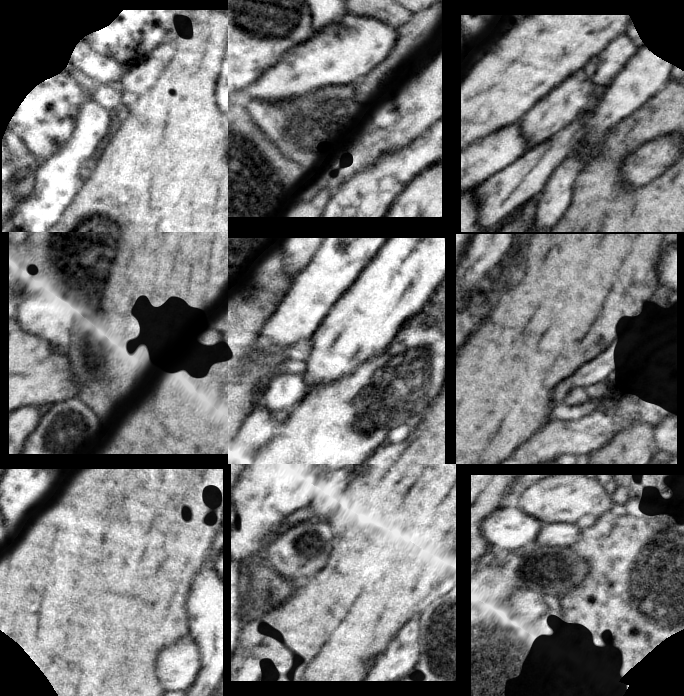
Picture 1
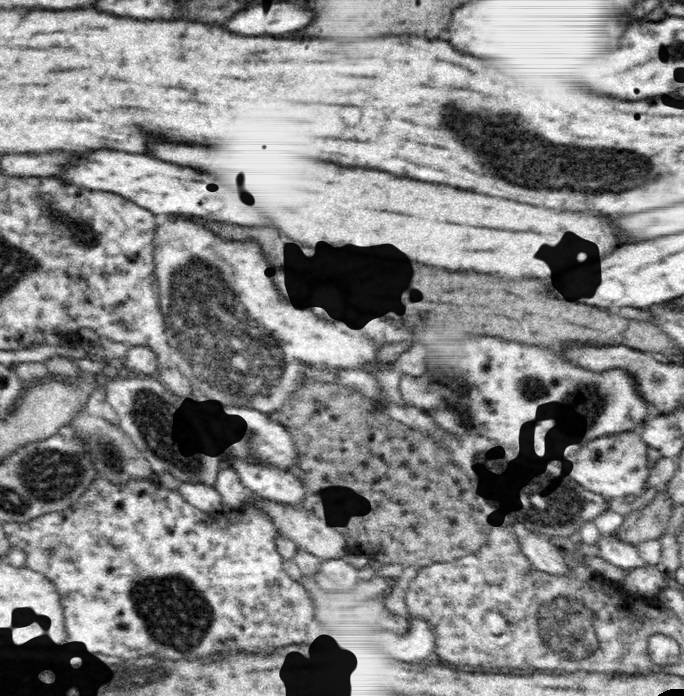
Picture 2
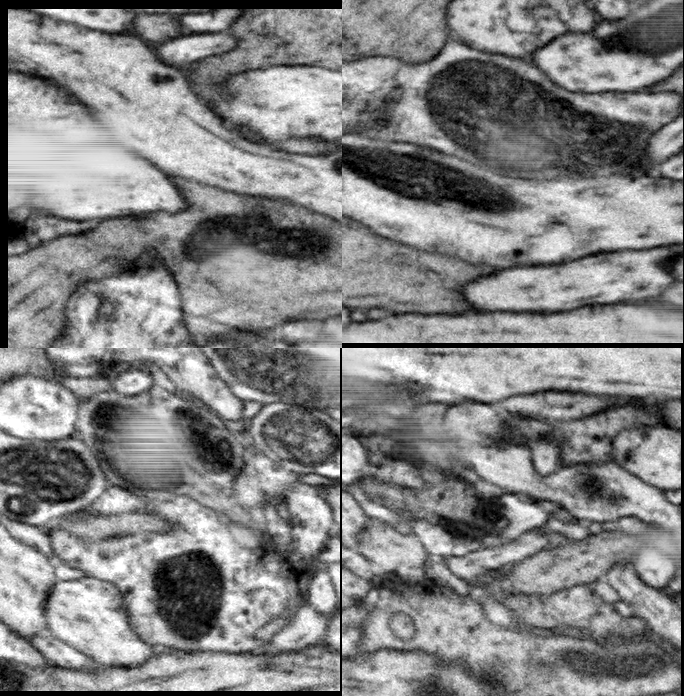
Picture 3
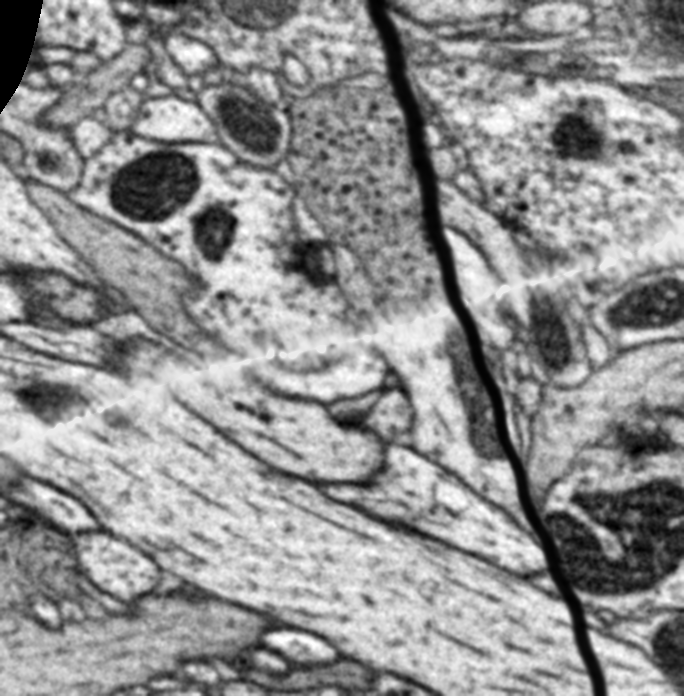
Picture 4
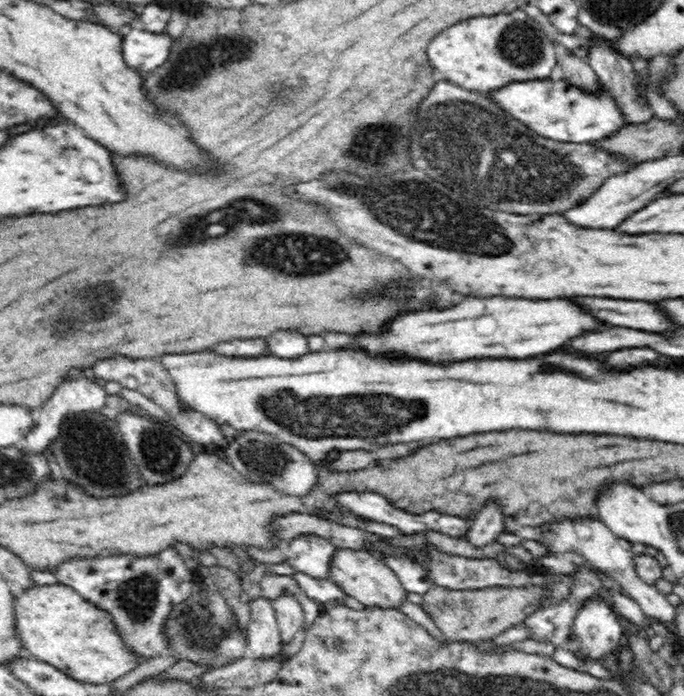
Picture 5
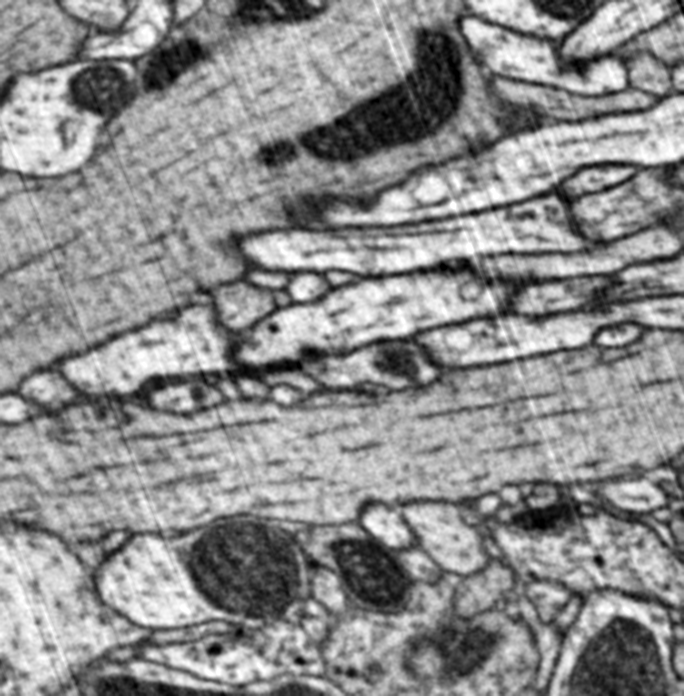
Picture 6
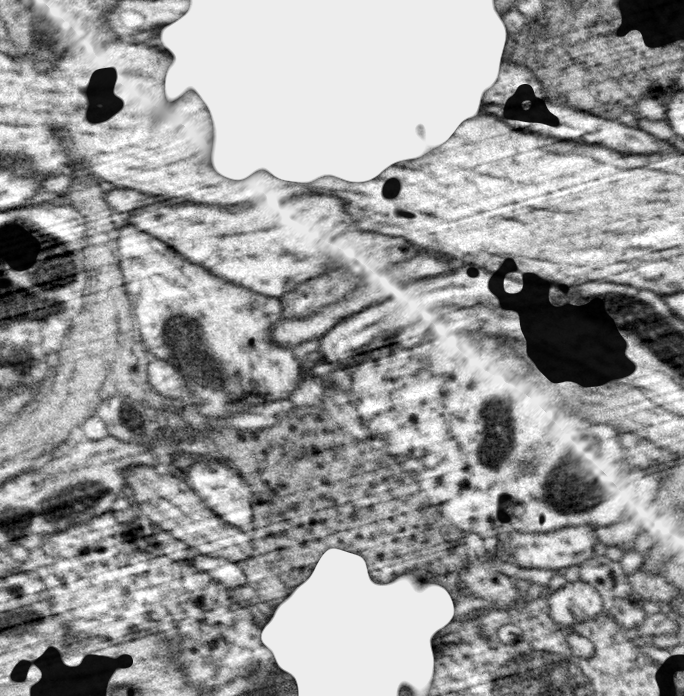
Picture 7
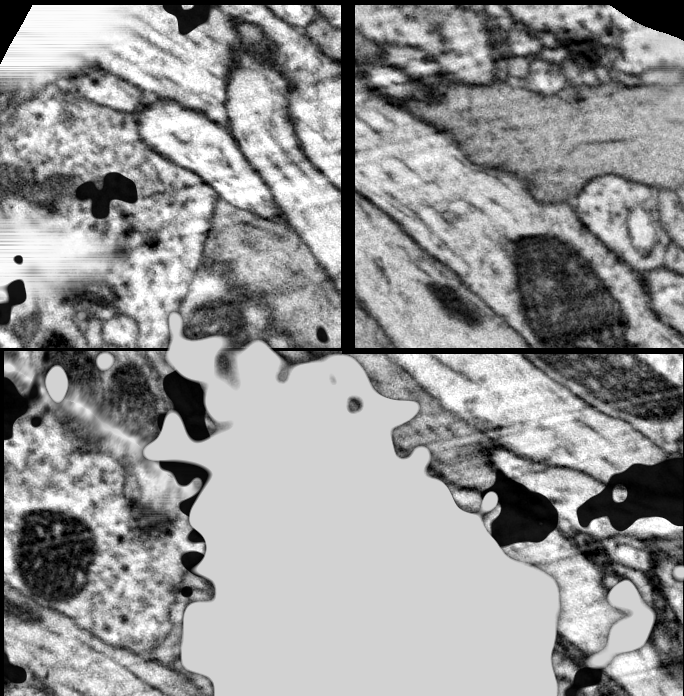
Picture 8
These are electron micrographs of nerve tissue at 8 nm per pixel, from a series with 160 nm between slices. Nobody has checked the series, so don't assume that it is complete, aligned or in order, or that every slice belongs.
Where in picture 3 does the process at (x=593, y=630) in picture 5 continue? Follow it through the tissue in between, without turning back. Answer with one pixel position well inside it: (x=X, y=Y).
(x=654, y=567)

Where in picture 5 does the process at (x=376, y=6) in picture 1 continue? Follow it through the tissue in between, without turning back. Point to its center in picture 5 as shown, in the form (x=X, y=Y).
(x=576, y=70)

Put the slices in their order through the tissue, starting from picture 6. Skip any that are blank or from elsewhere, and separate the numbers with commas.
6, 1, 5, 3, 8, 2, 4, 7

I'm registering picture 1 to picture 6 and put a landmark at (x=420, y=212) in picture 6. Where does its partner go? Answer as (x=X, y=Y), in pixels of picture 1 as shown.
(x=293, y=262)

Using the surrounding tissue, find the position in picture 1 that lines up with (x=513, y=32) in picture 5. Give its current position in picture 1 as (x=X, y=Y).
(x=259, y=8)

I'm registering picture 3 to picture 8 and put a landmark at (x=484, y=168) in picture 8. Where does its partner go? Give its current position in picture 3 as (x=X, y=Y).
(x=363, y=51)

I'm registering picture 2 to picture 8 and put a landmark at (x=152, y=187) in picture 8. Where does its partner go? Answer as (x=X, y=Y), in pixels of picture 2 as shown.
(x=80, y=230)

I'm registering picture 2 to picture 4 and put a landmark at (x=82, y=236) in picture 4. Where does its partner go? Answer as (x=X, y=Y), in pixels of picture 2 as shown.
(x=635, y=338)

